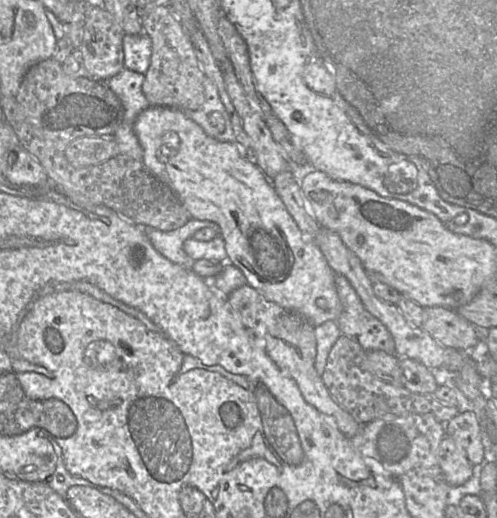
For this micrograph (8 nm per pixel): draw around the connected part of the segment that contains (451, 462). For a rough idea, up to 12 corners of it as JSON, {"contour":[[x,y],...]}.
{"contour":[[450,437],[438,449],[447,483],[464,484],[476,465]]}

